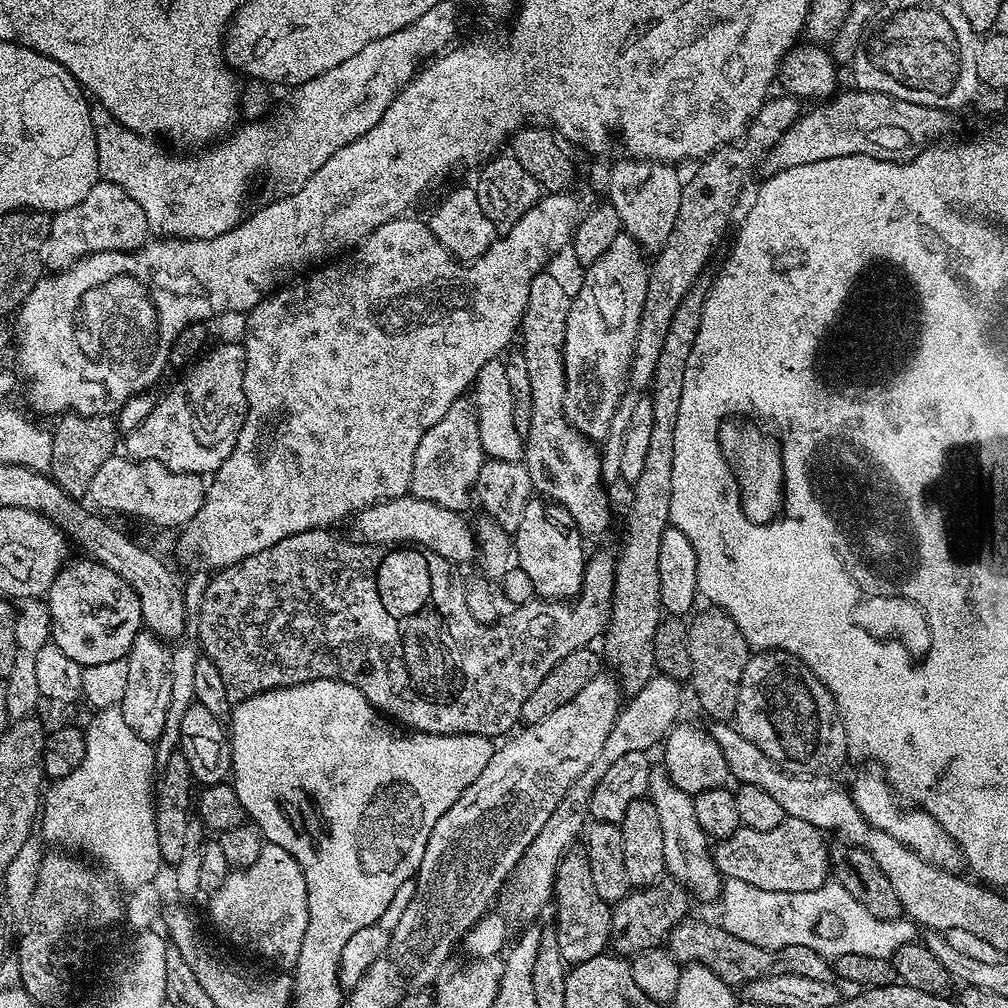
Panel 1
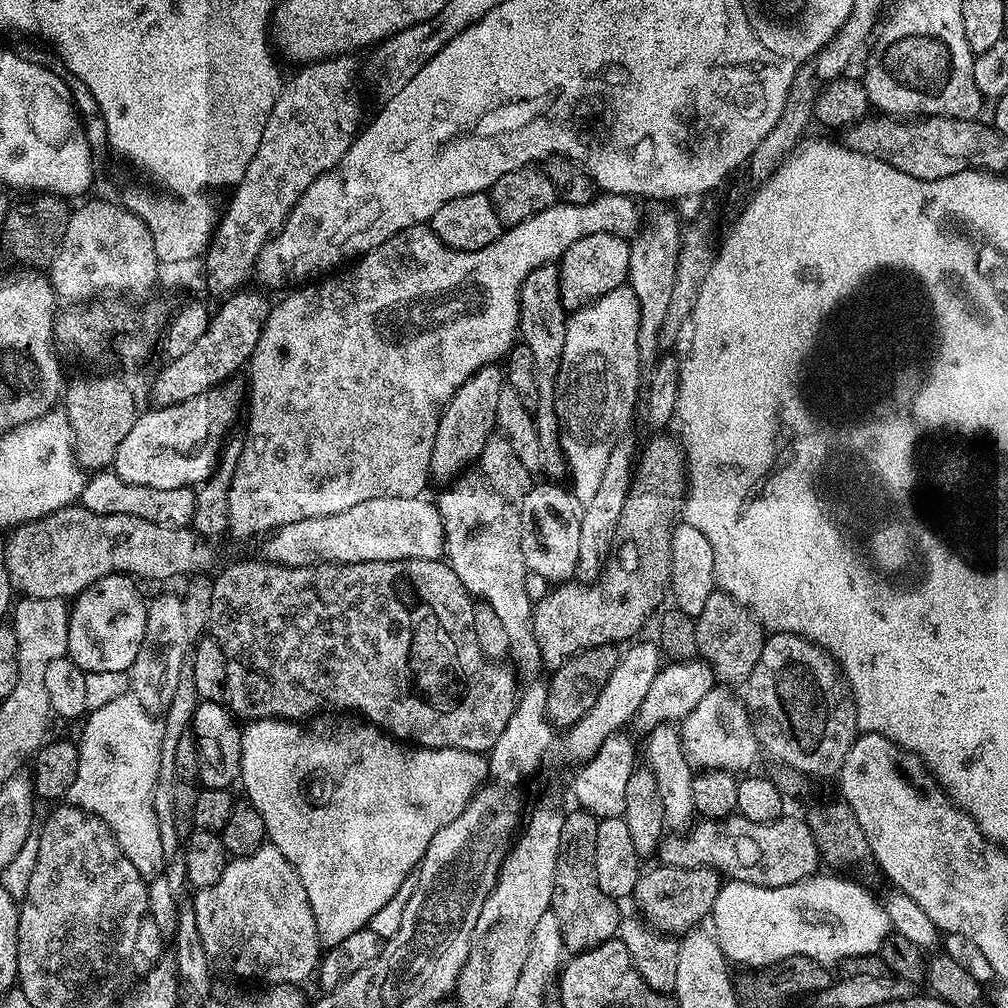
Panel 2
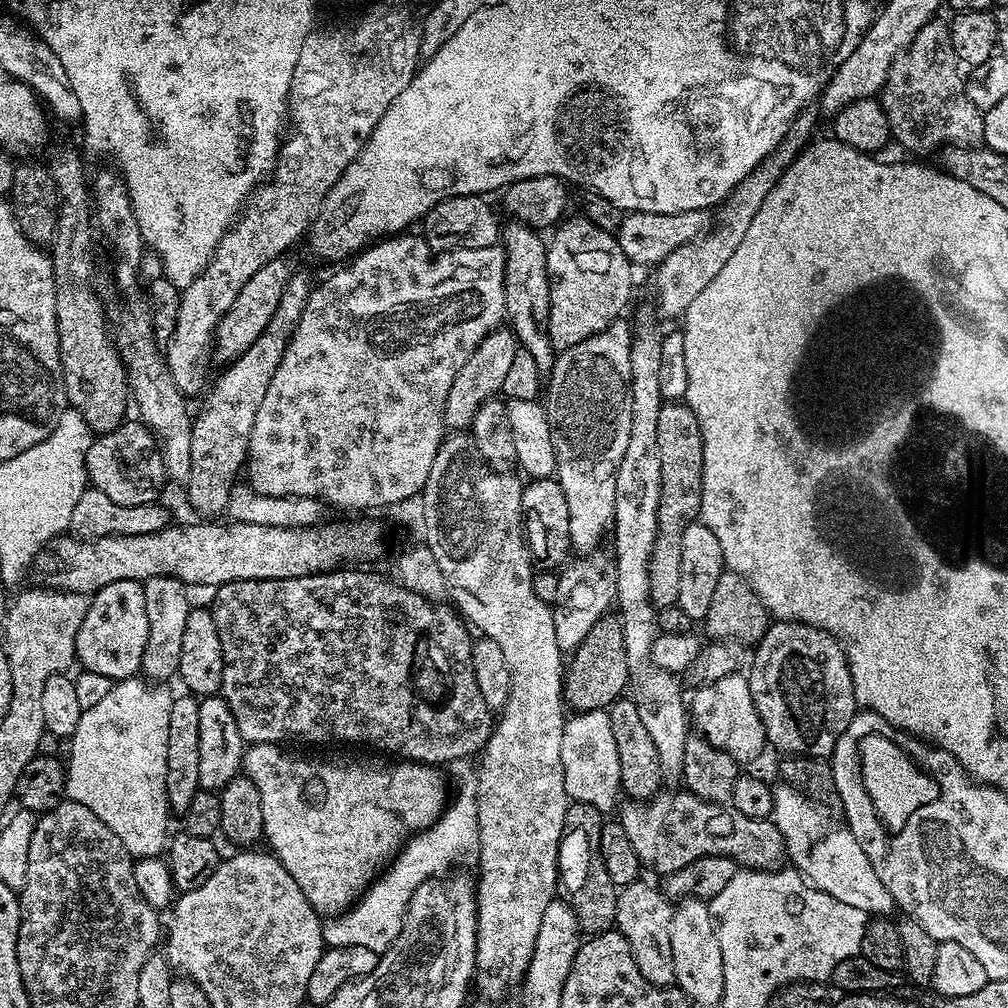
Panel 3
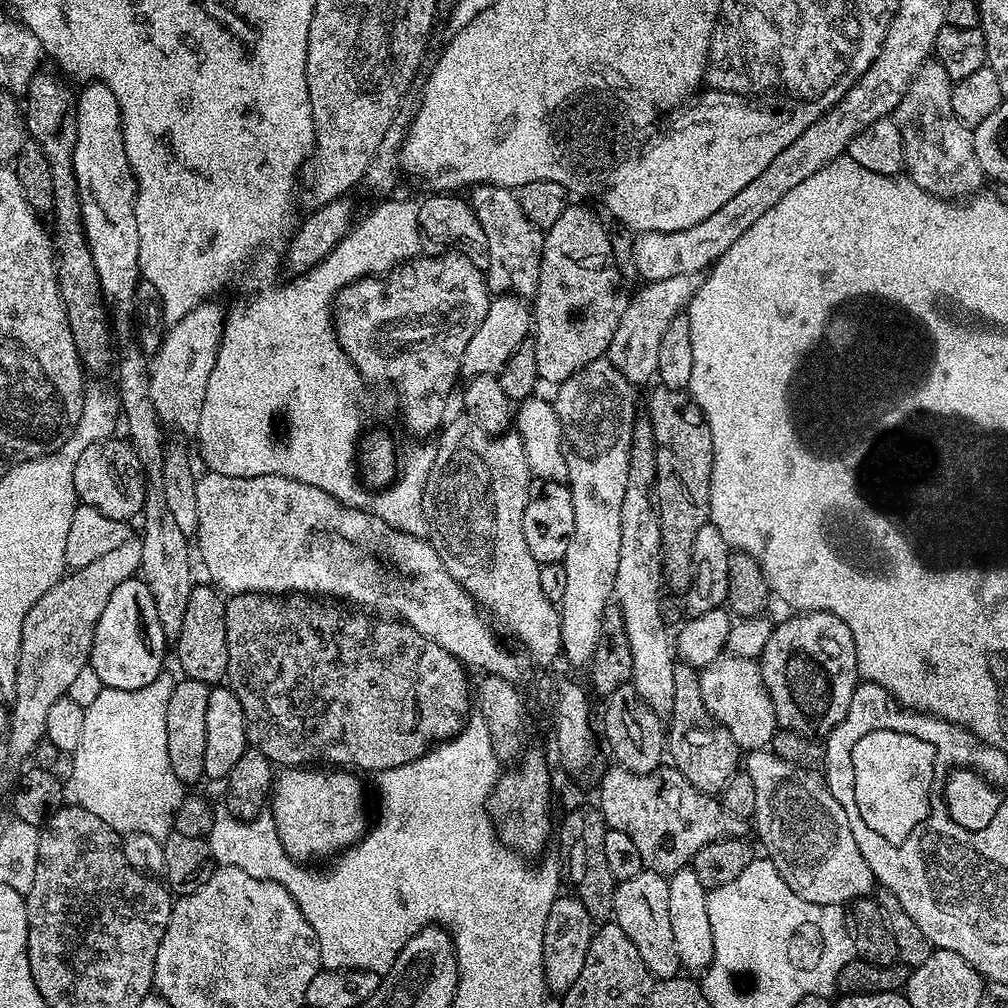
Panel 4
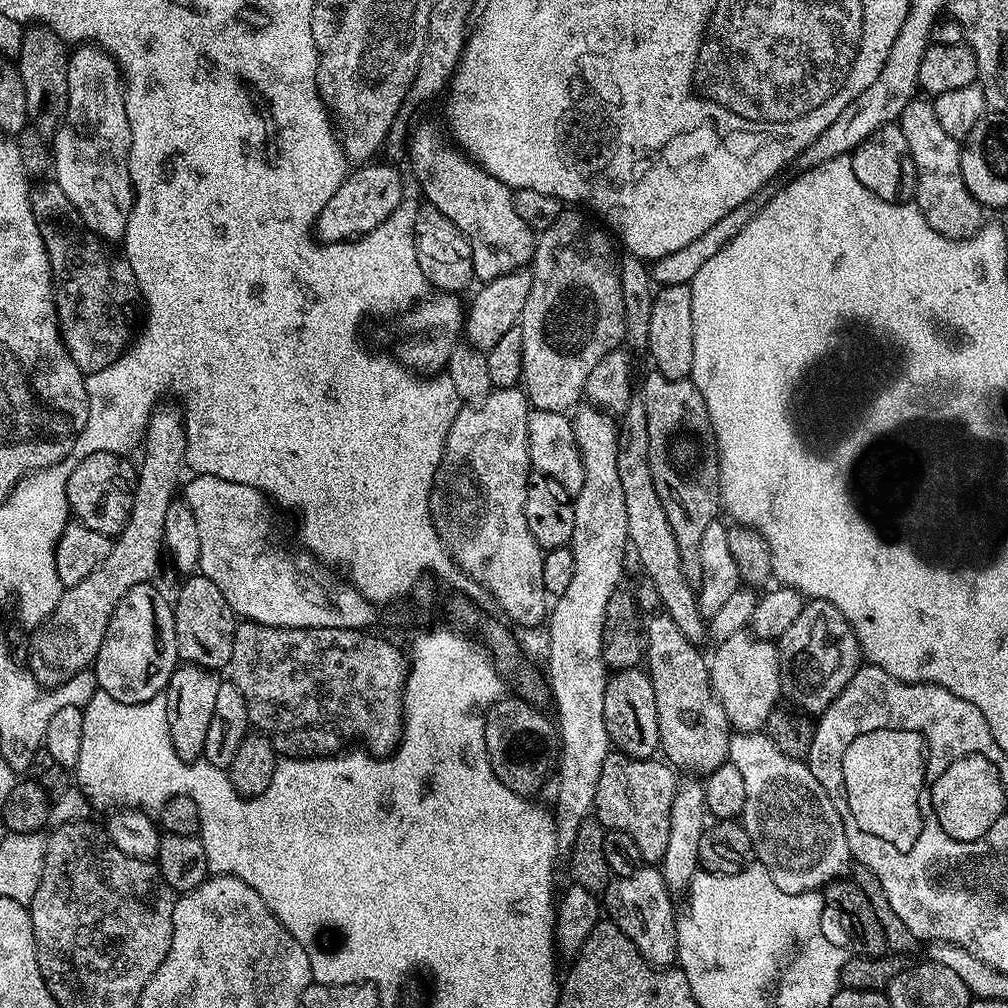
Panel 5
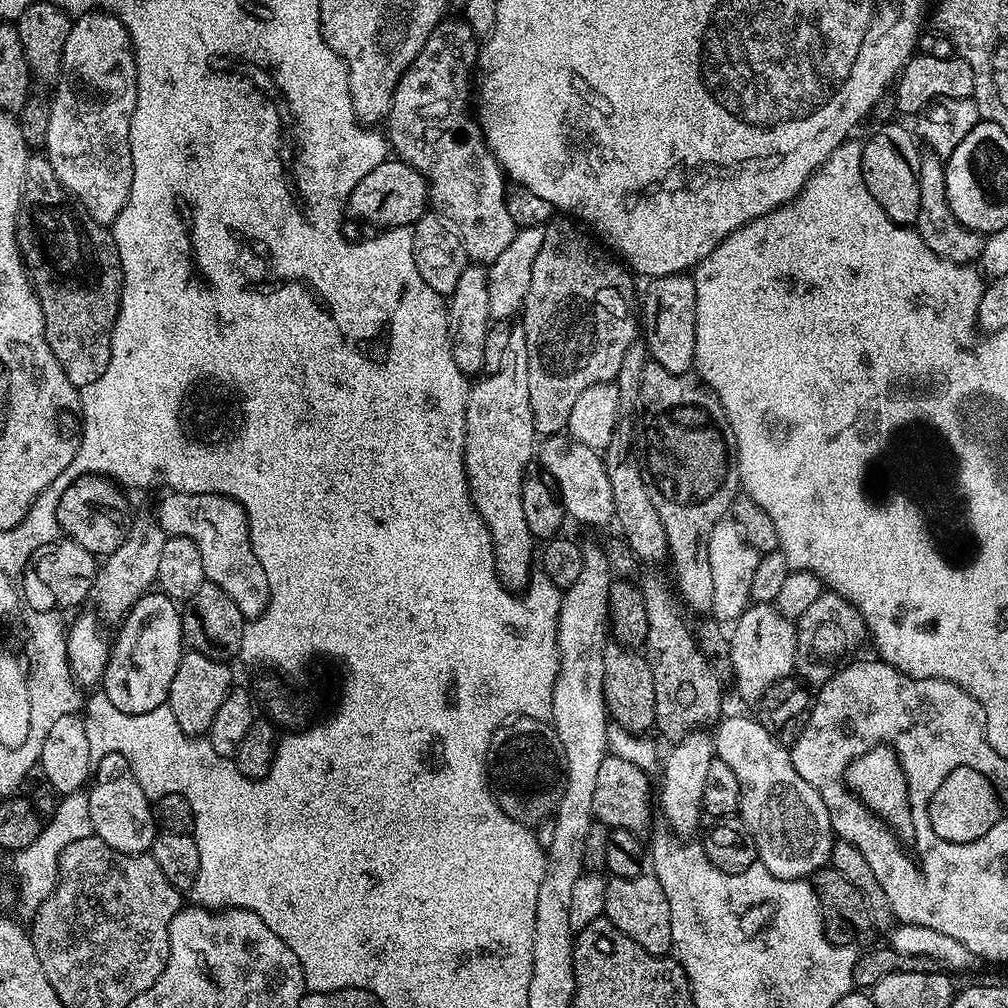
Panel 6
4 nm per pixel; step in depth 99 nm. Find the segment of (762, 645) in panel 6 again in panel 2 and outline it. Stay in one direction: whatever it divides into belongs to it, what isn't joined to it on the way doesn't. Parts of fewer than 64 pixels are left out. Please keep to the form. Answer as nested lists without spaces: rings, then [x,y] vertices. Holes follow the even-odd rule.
[[[728,686],[712,688],[710,694],[706,694],[706,698],[702,698],[702,702],[698,702],[698,706],[694,706],[694,710],[690,710],[690,714],[685,716],[679,725],[678,731],[682,742],[682,750],[693,769],[717,768],[723,772],[744,774],[751,769],[748,767],[755,762],[756,755],[761,755],[762,749],[760,743],[756,741],[756,735],[752,729],[752,719],[748,716],[748,709],[745,708],[743,699],[737,693],[735,696],[732,692],[735,691]]]

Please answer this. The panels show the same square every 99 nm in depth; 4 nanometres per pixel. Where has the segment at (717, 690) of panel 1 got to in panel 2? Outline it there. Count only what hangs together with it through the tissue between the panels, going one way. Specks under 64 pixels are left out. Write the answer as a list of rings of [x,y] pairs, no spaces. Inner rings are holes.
[[[719,590],[712,591],[710,598],[706,598],[706,606],[702,606],[702,614],[694,619],[699,659],[712,667],[712,672],[721,685],[743,685],[754,670],[754,662],[758,662],[758,654],[762,654],[766,639],[765,629],[761,628],[755,616],[743,608],[733,596]]]

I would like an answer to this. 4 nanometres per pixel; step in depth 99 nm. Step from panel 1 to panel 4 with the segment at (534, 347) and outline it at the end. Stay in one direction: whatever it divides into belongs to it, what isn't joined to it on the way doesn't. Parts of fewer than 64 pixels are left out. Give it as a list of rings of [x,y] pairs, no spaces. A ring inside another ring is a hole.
[[[477,184],[471,189],[470,203],[476,211],[482,234],[486,234],[486,279],[493,293],[521,298],[536,295],[538,270],[542,262],[544,232],[522,214],[516,193],[510,188],[499,188],[493,184]]]

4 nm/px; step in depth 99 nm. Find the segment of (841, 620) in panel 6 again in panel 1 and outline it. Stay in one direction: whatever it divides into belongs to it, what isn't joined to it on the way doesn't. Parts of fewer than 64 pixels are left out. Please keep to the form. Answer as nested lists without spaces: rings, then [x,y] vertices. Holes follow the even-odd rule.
[[[788,652],[749,655],[738,690],[734,727],[766,758],[796,776],[826,776],[850,756],[848,735],[832,692]]]

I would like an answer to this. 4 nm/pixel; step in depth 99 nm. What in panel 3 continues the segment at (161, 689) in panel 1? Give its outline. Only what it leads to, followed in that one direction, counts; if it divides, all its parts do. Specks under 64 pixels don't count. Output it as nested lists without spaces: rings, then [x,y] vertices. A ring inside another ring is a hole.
[[[155,576],[143,581],[146,598],[146,622],[148,637],[142,654],[140,672],[149,682],[168,682],[180,671],[182,658],[182,634],[186,631],[186,618],[190,611],[189,589],[176,576]]]

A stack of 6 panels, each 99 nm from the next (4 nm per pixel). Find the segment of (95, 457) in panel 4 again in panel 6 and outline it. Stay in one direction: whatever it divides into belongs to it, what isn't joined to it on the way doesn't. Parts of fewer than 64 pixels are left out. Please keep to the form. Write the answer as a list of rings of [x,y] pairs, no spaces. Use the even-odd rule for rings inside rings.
[[[89,474],[78,477],[73,484],[66,486],[58,502],[58,522],[61,533],[67,539],[86,546],[98,558],[106,558],[122,542],[126,542],[130,519],[128,520],[128,500],[125,489],[117,481],[106,477]]]

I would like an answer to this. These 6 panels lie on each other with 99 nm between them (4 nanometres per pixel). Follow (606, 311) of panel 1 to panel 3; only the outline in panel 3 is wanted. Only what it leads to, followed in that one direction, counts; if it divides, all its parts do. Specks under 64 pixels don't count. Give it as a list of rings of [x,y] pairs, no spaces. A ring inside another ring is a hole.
[[[617,318],[612,325],[574,346],[563,349],[552,363],[550,371],[546,376],[546,396],[548,400],[543,401],[544,409],[548,412],[550,422],[550,438],[554,442],[554,458],[556,459],[556,470],[554,478],[562,486],[562,494],[566,494],[566,510],[570,510],[570,538],[572,548],[580,551],[580,554],[592,554],[592,551],[600,544],[600,539],[609,535],[614,524],[614,502],[616,501],[616,471],[622,462],[622,454],[626,454],[626,442],[630,438],[630,350],[632,349],[632,337],[630,328],[623,324],[623,319]]]

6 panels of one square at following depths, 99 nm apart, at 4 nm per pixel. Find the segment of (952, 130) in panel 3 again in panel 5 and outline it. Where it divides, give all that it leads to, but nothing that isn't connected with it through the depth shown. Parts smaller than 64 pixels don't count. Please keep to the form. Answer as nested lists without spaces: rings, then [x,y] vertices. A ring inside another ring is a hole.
[[[914,98],[902,110],[898,121],[902,134],[906,134],[906,146],[916,167],[916,194],[914,202],[922,210],[926,222],[938,234],[952,240],[964,240],[972,236],[985,223],[985,209],[966,190],[960,165],[961,141],[956,140],[942,126],[938,126],[938,116],[926,99]]]

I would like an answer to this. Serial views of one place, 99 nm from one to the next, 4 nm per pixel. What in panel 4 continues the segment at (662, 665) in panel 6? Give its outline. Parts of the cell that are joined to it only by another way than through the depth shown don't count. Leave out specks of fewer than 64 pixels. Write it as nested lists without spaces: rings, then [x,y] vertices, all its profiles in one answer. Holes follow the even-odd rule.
[[[683,662],[677,663],[674,670],[674,706],[666,720],[666,752],[670,757],[671,767],[678,769],[698,791],[709,794],[720,793],[742,764],[741,748],[736,745],[734,738],[730,738],[730,732],[706,710],[702,702],[699,671]]]

